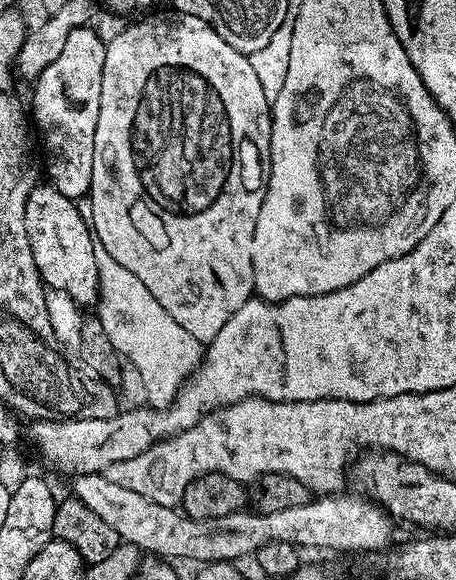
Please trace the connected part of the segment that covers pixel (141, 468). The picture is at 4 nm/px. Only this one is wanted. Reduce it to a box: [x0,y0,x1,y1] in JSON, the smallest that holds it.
[103,408,265,508]

